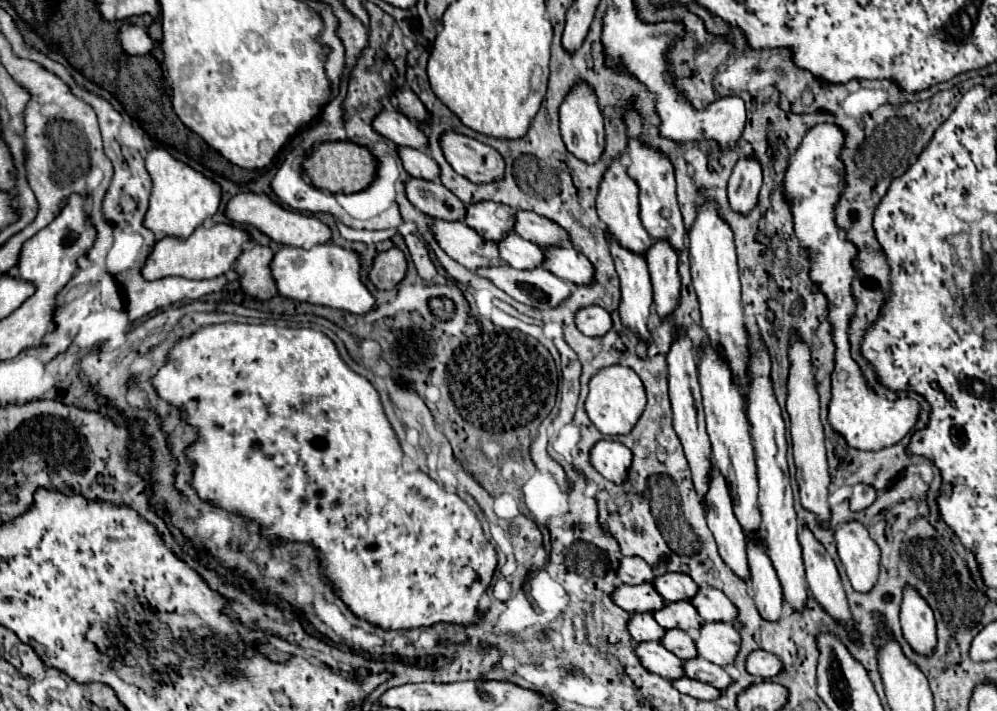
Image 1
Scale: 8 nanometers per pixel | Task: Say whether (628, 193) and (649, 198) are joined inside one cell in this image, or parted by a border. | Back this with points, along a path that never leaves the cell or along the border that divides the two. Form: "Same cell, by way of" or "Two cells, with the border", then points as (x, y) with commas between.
Two cells, with the border (627, 170), (628, 176), (638, 185), (639, 217), (642, 221), (642, 226), (644, 226), (646, 232), (655, 241)

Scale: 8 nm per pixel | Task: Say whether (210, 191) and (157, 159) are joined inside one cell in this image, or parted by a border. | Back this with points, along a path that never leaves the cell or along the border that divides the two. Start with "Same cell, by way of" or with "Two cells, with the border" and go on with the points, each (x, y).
Same cell, by way of (188, 185), (179, 178)

